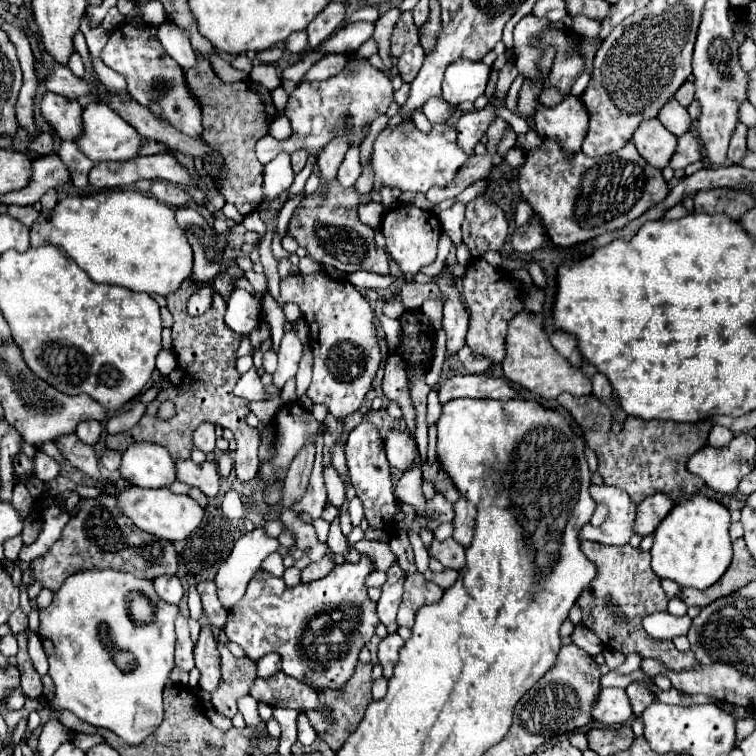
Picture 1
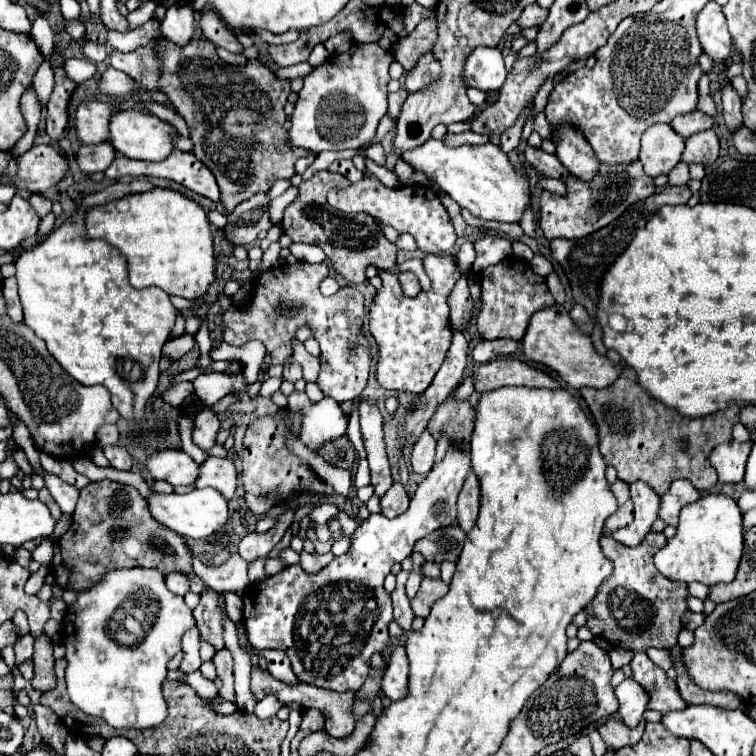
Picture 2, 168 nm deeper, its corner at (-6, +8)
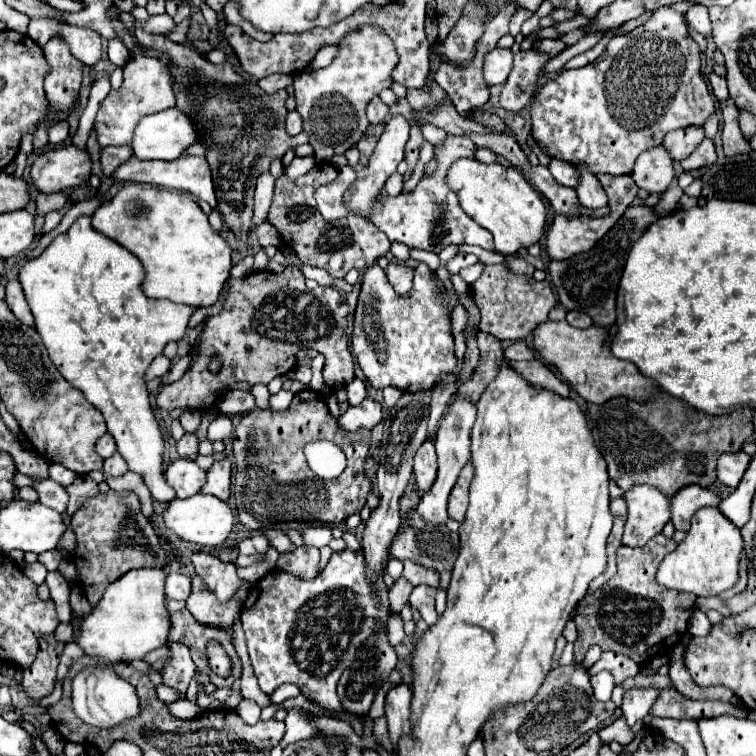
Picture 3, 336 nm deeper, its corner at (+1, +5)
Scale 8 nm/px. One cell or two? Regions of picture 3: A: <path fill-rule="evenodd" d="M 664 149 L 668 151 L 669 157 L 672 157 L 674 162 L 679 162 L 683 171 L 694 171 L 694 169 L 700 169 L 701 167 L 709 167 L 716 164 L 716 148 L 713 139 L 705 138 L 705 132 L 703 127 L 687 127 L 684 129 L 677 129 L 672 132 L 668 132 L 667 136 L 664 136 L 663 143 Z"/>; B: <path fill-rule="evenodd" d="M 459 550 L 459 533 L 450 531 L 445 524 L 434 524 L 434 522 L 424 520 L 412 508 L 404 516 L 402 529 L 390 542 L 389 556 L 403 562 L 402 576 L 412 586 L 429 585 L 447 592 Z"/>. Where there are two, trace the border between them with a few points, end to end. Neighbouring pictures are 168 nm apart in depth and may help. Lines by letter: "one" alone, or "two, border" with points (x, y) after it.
A: two, border (704, 137), (691, 153), (678, 161)
B: two, border (403, 562), (408, 559), (428, 568), (433, 568), (439, 574), (438, 587)

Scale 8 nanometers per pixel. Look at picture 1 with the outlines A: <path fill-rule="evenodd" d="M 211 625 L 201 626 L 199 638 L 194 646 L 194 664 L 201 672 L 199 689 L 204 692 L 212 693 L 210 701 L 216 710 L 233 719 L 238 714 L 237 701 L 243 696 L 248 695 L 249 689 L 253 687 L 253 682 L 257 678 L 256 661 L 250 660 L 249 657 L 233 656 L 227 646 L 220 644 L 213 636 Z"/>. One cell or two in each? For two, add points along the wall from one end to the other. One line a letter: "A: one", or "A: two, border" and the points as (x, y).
A: two, border (218, 643), (220, 680), (216, 685), (214, 693)

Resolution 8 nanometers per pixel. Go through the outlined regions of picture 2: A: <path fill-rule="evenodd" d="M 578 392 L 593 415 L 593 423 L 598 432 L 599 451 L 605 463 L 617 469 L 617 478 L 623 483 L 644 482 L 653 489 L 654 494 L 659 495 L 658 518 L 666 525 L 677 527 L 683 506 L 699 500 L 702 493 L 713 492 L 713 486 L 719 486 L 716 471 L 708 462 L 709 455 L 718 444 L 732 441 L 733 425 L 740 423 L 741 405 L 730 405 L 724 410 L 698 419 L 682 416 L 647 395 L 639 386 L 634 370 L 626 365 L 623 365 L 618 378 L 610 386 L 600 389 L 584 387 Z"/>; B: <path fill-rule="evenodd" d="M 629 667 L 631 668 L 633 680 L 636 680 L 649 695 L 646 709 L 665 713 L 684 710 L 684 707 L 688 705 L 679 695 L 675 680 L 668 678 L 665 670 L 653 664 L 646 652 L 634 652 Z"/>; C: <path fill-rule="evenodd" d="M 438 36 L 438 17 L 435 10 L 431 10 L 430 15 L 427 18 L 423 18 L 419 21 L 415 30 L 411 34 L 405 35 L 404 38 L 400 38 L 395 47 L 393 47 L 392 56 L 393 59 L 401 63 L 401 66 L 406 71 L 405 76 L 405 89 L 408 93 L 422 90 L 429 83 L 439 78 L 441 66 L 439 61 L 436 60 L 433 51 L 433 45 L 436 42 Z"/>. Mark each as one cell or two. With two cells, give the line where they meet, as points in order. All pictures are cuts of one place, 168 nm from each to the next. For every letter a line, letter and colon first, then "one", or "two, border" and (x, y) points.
A: two, border (701, 493), (688, 480), (677, 478), (659, 496)
B: one
C: two, border (431, 52), (423, 53), (406, 71)

